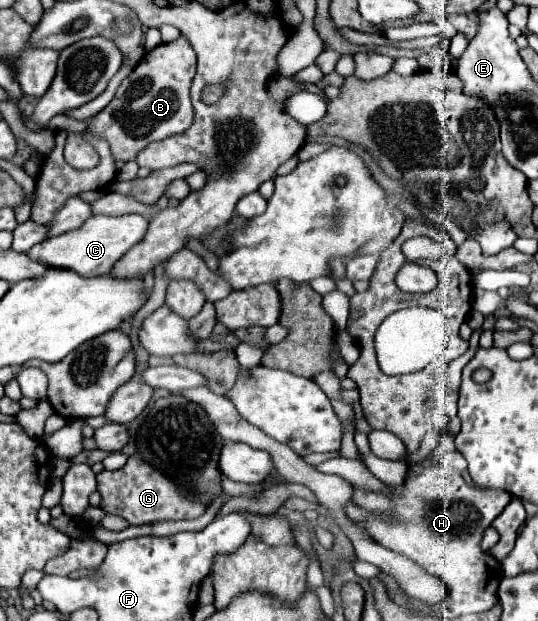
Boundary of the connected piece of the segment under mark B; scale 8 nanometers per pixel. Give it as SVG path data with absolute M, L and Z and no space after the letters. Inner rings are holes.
M180 36L170 44L160 44L138 62L138 66L122 80L114 100L94 118L90 118L88 132L98 132L110 140L116 160L136 160L138 152L150 142L164 140L190 128L194 110L190 102L190 84L196 72L196 52L190 42Z

